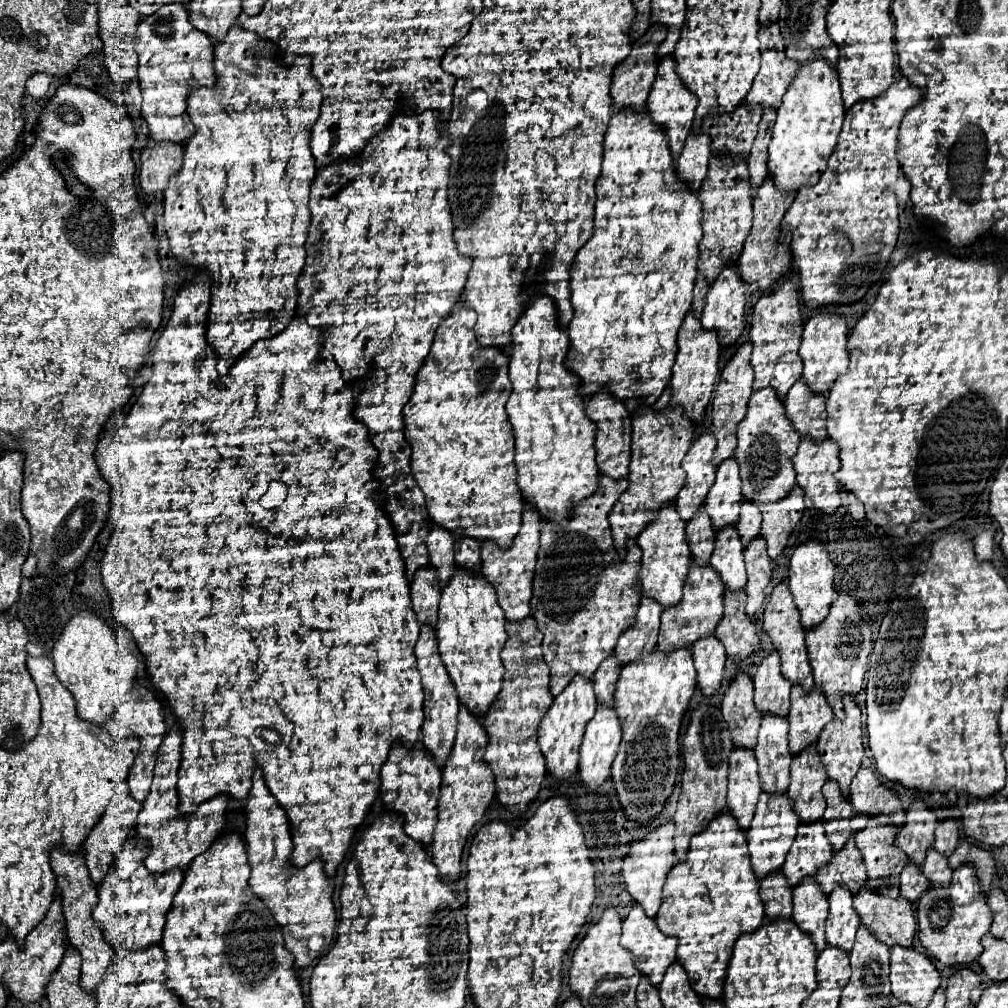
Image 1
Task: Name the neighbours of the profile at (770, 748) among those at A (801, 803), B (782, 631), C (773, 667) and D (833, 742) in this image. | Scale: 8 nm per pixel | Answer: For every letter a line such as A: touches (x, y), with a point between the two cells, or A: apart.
A: touches (789, 773)
B: apart
C: touches (774, 714)
D: apart

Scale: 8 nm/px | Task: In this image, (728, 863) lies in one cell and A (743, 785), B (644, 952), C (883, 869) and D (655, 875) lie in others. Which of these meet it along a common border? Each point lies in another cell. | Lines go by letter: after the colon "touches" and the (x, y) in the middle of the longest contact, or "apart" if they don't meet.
A: touches (734, 818)
B: touches (668, 935)
C: apart
D: touches (662, 889)

